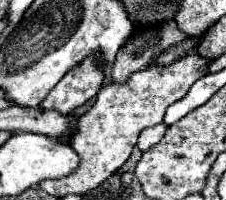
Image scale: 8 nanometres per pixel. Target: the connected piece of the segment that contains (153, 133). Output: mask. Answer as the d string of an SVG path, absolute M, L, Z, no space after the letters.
M161 124L161 126L153 126L153 128L147 128L147 130L143 130L141 132L141 136L139 136L139 142L137 142L137 148L139 150L149 150L151 146L155 146L159 140L161 140L161 136L163 136L163 132L167 130L167 126L165 124Z

